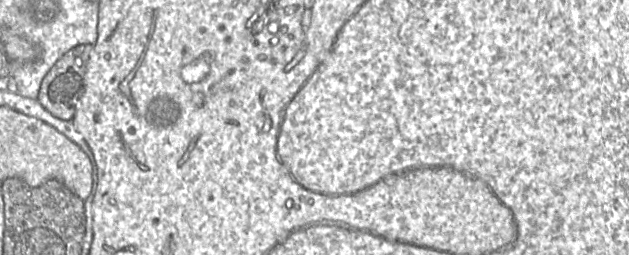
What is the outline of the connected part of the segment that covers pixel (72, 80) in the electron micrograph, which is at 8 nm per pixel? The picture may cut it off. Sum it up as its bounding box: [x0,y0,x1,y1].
[37,44,93,120]

